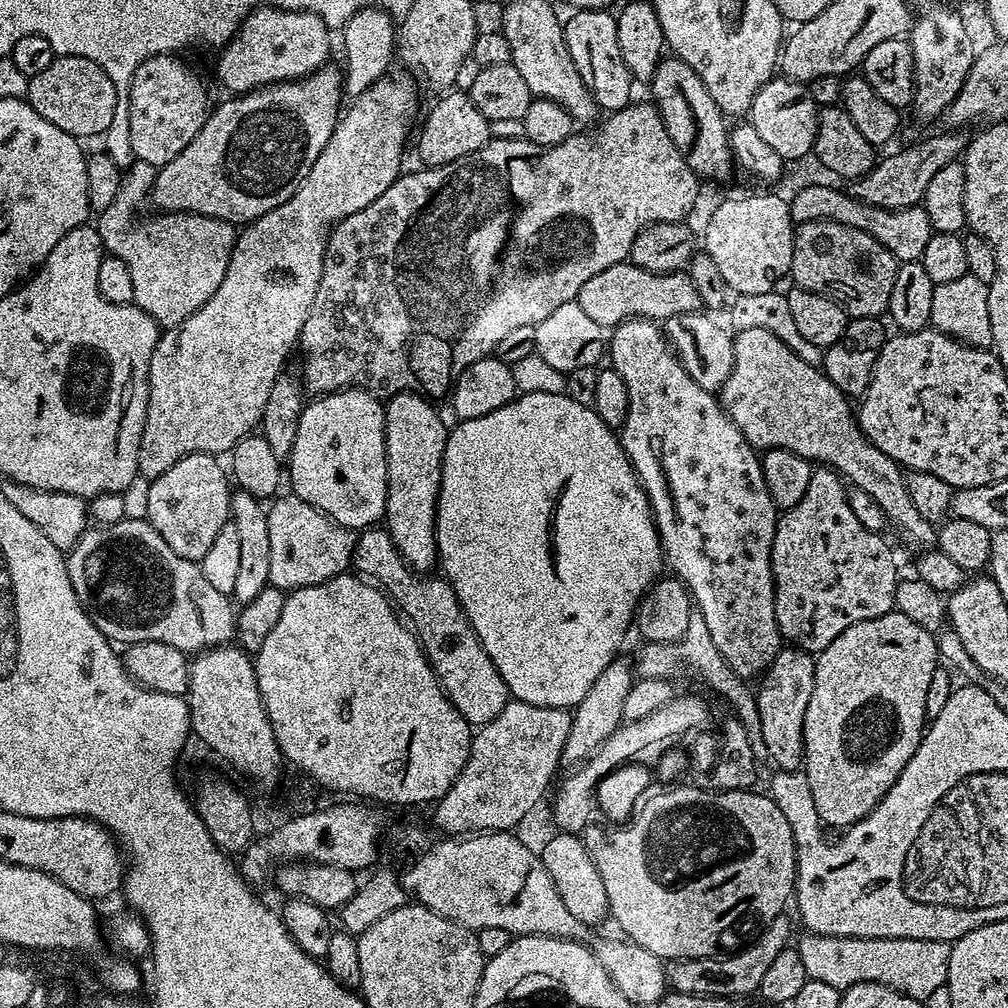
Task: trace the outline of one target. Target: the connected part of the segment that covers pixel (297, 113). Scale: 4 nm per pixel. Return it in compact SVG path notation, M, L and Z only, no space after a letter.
M323 66L300 79L284 80L280 83L268 84L265 88L255 88L252 92L242 92L228 98L232 100L222 101L217 108L215 105L209 111L202 130L198 130L194 142L190 142L190 146L186 146L186 150L182 150L182 154L178 154L178 158L174 158L157 171L151 190L150 204L153 204L156 207L154 209L161 213L196 213L214 219L222 219L235 226L247 226L262 214L274 210L282 202L286 202L286 198L290 198L290 194L294 194L294 190L298 190L298 186L306 178L306 174L310 174L310 166L314 166L314 162L318 162L318 154L322 154L322 146L326 146L326 142L330 142L330 134L336 129L336 121L342 115L340 100L342 101L344 77L339 67L330 67Z

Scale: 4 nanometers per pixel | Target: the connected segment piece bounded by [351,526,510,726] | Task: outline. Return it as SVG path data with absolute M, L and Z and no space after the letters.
M384 526L363 529L357 535L351 567L361 577L375 581L387 593L393 605L398 606L403 619L423 646L424 656L434 670L436 681L458 714L462 714L462 718L466 718L473 726L488 724L498 718L510 699L508 687L506 682L502 682L502 674L498 674L498 666L490 662L490 654L486 654L478 634L474 634L474 626L470 626L448 581L436 574L412 571L400 559L387 527Z

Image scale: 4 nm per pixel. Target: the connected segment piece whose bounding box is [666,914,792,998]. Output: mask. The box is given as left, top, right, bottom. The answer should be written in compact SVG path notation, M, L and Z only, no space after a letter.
M776 914L772 921L760 932L760 937L753 944L745 946L741 952L728 956L725 960L705 958L703 960L677 960L669 963L666 968L666 980L671 991L682 994L706 994L707 996L731 996L745 998L751 994L759 993L762 978L766 969L782 954L784 948L789 947L792 936L792 924L787 920L787 915Z

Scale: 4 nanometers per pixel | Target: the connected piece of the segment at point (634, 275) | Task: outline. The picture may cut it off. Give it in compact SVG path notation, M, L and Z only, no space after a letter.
M631 262L615 264L602 270L602 274L594 274L594 278L582 286L575 301L592 321L598 322L598 326L605 330L615 328L623 320L639 318L663 322L678 314L699 312L702 308L698 290L694 290L694 282L687 271L651 272Z

